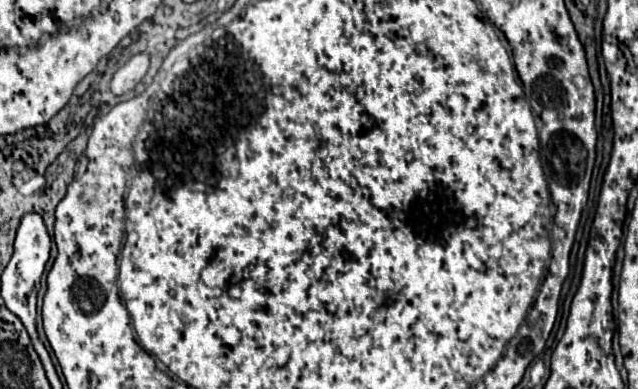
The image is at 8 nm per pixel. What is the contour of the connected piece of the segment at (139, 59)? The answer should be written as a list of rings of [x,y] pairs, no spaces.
[[[136,53],[136,55],[132,55],[130,61],[128,61],[126,65],[122,65],[122,67],[116,71],[116,75],[112,77],[112,85],[110,85],[112,93],[122,95],[122,93],[126,93],[128,89],[134,89],[134,87],[142,81],[142,77],[146,75],[148,67],[150,67],[150,57],[148,57],[146,53]]]

